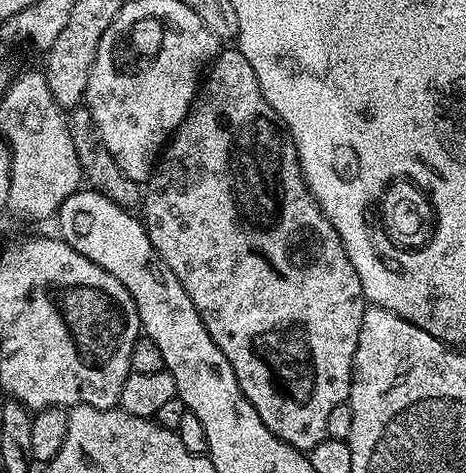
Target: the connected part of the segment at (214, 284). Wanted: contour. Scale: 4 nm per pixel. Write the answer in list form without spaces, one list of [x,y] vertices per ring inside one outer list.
[[[225,47],[207,69],[186,118],[172,133],[151,178],[146,181],[146,191],[142,196],[143,208],[142,219],[145,225],[150,226],[148,237],[154,250],[160,255],[162,263],[174,274],[174,278],[182,282],[210,338],[214,338],[218,350],[226,354],[226,362],[230,362],[238,378],[238,386],[242,386],[242,394],[250,402],[250,406],[258,410],[258,418],[262,418],[265,426],[278,438],[282,438],[282,442],[305,454],[311,452],[314,446],[318,446],[318,442],[326,438],[326,418],[330,418],[330,410],[345,403],[350,394],[354,350],[358,350],[358,330],[362,330],[362,314],[366,301],[362,282],[358,282],[358,270],[354,270],[342,246],[342,238],[338,238],[338,230],[330,226],[304,180],[298,150],[291,134],[284,127],[279,114],[270,106],[270,102],[266,102],[258,86],[258,74],[254,74],[254,66],[250,66],[250,62],[246,62],[246,58],[235,47]]]

